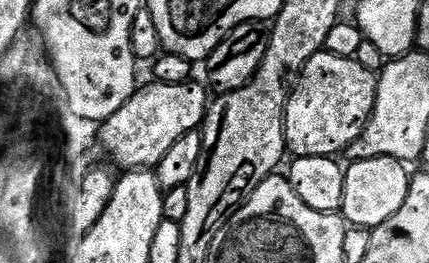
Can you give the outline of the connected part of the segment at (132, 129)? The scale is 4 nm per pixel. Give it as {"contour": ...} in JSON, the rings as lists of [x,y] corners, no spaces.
{"contour":[[[199,83],[151,84],[145,89],[144,86],[137,88],[132,98],[100,126],[99,148],[104,148],[112,156],[113,163],[121,165],[124,171],[151,170],[160,162],[162,155],[178,143],[178,139],[197,132],[203,126],[204,115],[208,112],[210,97]]]}

